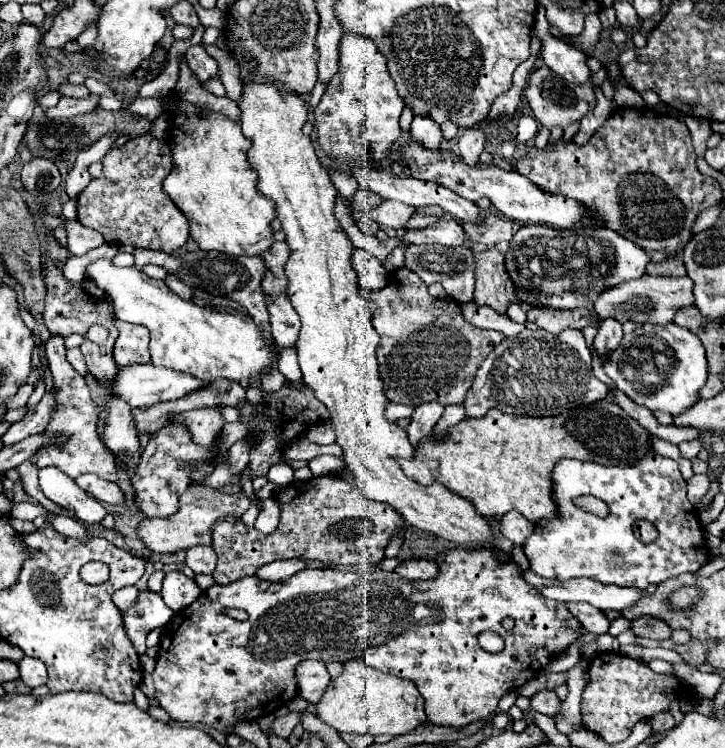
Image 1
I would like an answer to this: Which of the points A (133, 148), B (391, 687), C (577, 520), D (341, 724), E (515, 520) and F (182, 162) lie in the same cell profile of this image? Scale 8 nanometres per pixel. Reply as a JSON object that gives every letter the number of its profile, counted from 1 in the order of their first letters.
{"A":1,"B":2,"C":3,"D":2,"E":4,"F":5}

